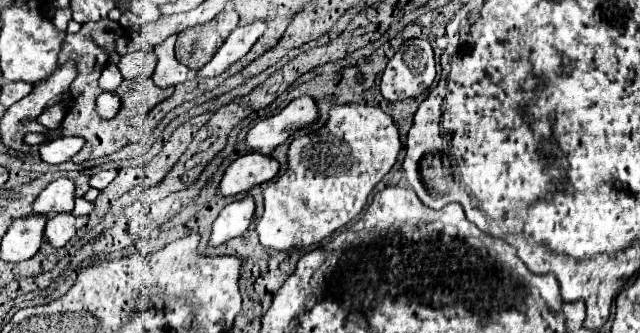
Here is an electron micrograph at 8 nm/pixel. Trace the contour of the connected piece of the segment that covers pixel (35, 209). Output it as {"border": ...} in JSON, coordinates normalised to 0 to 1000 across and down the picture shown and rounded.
{"border":[[[91,535],[78,547],[50,613],[50,643],[97,643],[116,625],[116,541]]]}

